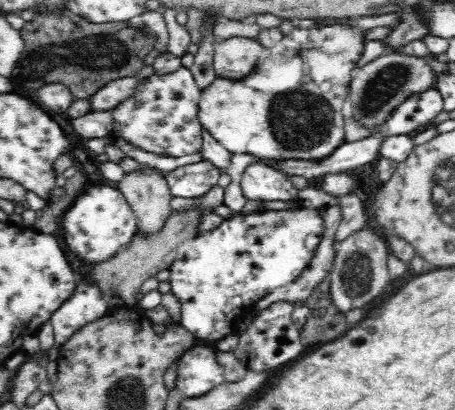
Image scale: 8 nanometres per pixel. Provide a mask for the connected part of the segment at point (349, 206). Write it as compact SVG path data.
M353 193L339 197L339 204L341 204L341 212L343 217L341 223L336 227L336 233L333 235L332 245L337 246L337 243L348 239L353 233L360 229L365 229L365 206L364 201Z

